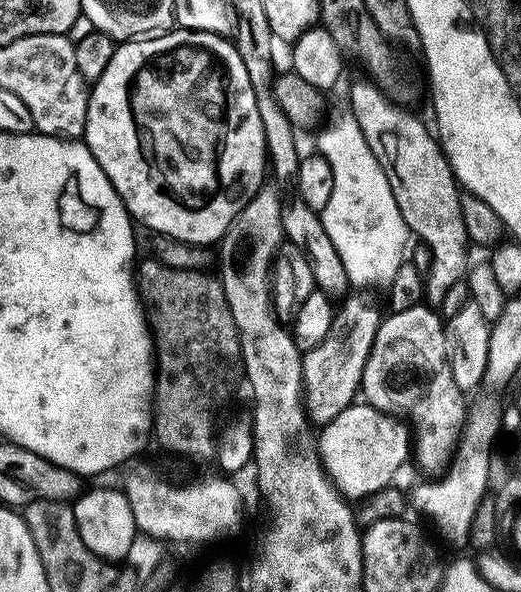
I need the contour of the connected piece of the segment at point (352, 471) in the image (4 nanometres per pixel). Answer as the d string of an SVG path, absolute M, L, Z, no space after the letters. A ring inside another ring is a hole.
M355 403L348 406L336 419L332 419L327 425L321 426L322 438L318 441L318 453L320 464L331 486L338 491L343 498L361 499L369 497L371 493L387 488L391 484L390 476L408 461L408 439L396 429L395 422L387 414L379 409L373 409L369 403Z

